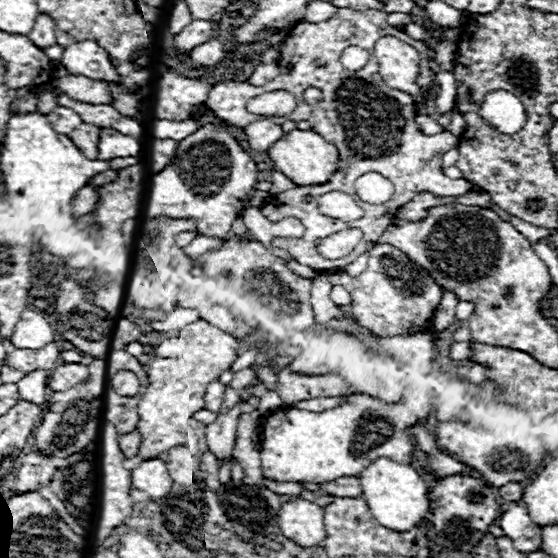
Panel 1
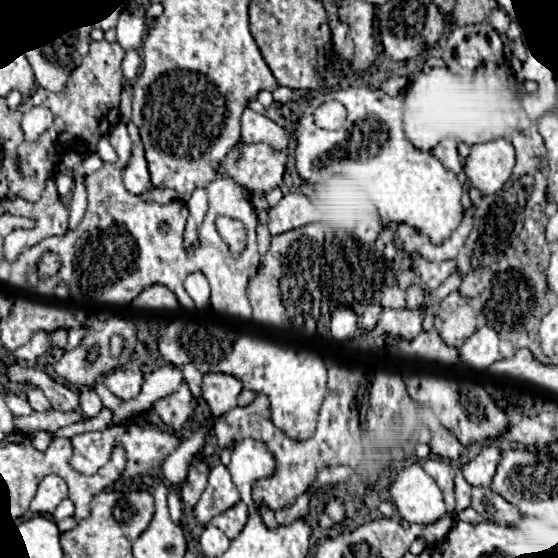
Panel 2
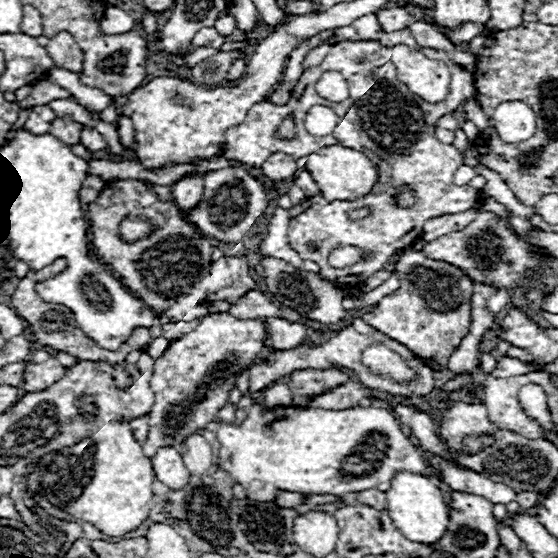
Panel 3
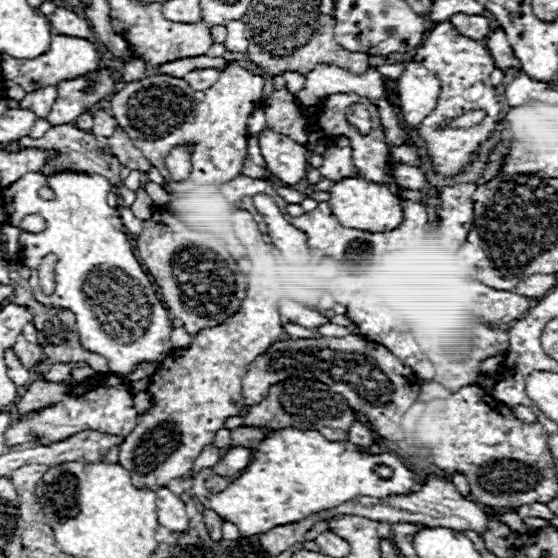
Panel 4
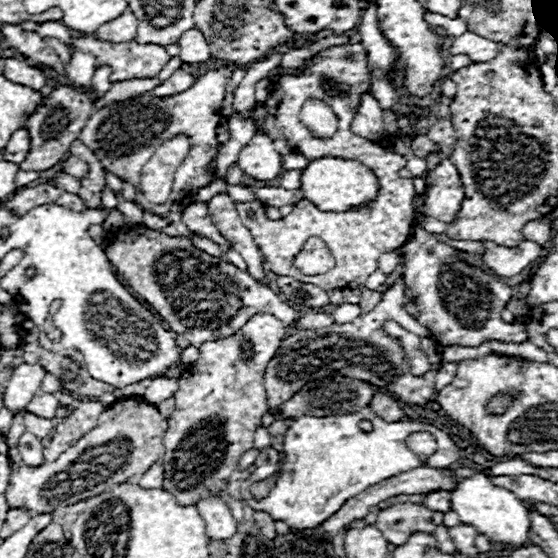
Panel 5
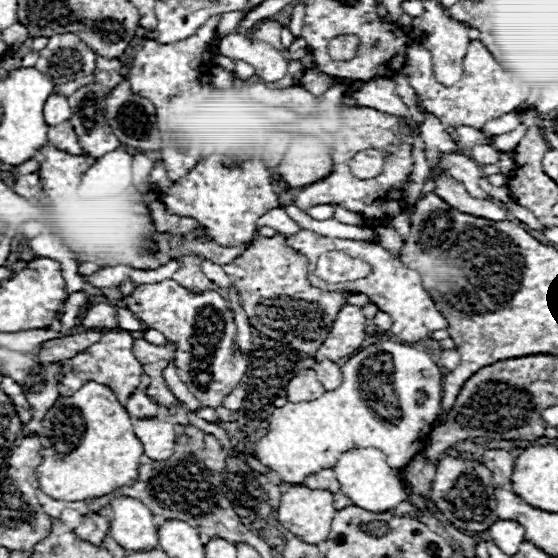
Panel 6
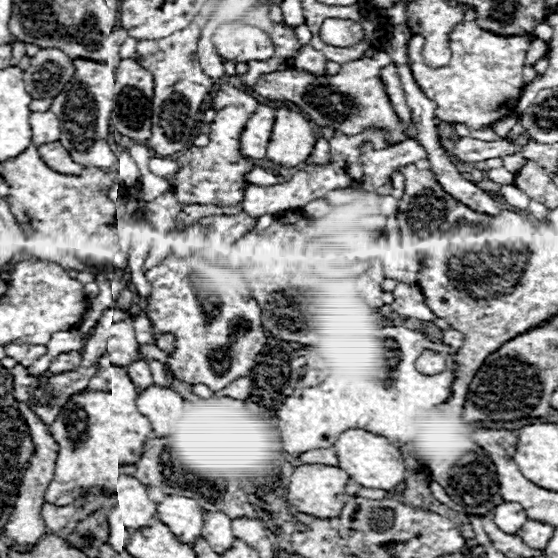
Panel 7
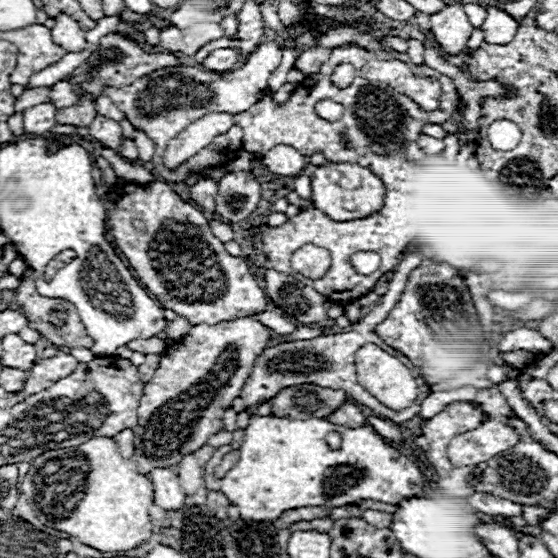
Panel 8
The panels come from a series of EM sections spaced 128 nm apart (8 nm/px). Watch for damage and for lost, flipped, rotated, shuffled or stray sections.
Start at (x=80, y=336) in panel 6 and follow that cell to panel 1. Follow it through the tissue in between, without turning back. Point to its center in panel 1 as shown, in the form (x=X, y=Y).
(x=69, y=374)

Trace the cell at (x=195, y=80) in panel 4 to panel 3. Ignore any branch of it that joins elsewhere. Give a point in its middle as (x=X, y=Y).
(x=213, y=71)

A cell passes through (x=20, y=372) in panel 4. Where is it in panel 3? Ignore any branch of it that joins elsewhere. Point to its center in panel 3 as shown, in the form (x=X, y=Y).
(x=4, y=397)

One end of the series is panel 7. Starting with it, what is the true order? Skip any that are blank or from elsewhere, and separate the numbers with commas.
7, 6, 2, 1, 3, 8, 5, 4

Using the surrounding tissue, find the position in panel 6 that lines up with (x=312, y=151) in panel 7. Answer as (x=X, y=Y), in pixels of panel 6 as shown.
(x=320, y=165)

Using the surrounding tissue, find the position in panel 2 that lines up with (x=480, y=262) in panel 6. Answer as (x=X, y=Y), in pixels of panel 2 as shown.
(x=179, y=115)

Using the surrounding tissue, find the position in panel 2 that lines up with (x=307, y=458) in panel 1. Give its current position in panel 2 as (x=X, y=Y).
(x=438, y=183)

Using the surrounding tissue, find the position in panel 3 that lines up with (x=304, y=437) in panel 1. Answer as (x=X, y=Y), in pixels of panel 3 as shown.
(x=316, y=439)

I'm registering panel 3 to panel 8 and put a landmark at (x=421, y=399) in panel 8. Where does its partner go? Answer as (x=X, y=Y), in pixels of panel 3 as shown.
(x=427, y=389)

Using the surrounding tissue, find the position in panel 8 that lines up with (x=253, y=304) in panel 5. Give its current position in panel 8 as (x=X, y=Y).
(x=248, y=298)

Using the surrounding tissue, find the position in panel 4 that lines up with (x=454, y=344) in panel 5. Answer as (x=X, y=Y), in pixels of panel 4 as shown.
(x=437, y=379)

